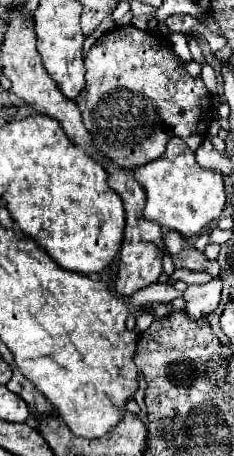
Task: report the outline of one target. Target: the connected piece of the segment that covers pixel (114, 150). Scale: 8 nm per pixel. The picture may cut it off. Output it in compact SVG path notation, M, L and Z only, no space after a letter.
M115 26L93 44L85 56L85 70L87 84L75 98L75 104L79 106L83 124L93 138L93 146L105 152L105 156L119 168L133 170L159 158L173 136L179 136L189 148L193 148L193 152L205 140L207 128L213 120L211 94L201 78L191 78L187 74L163 36L147 34L135 26Z

